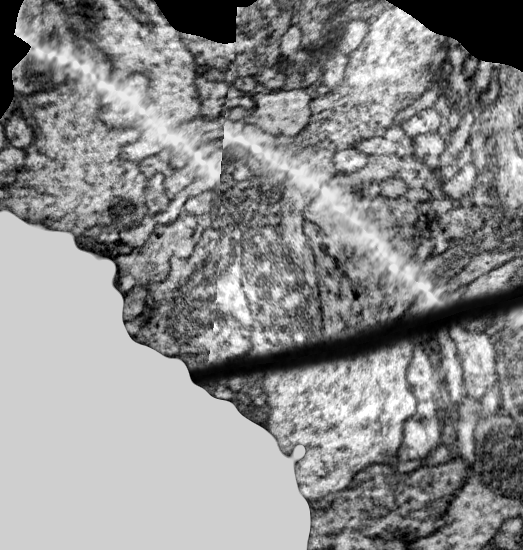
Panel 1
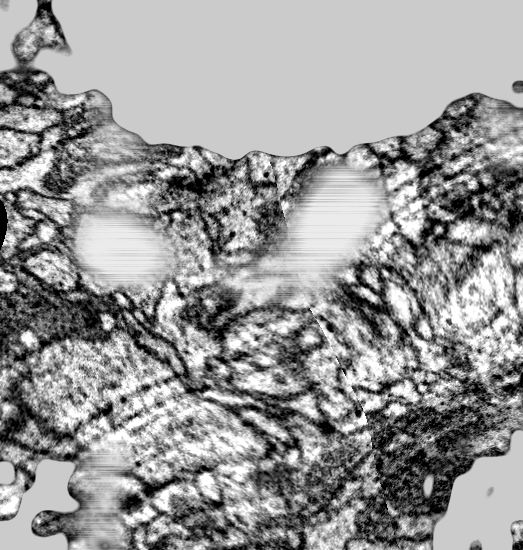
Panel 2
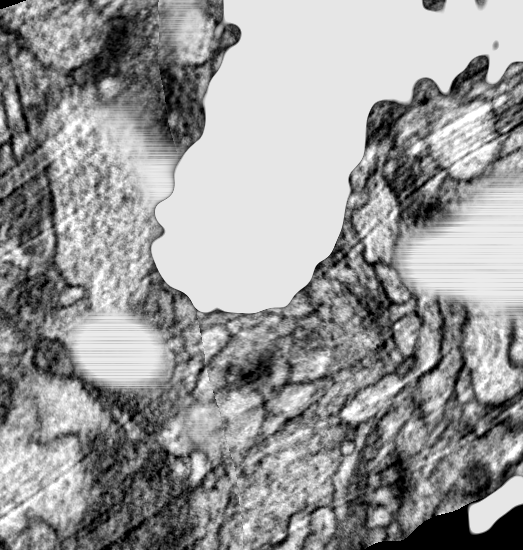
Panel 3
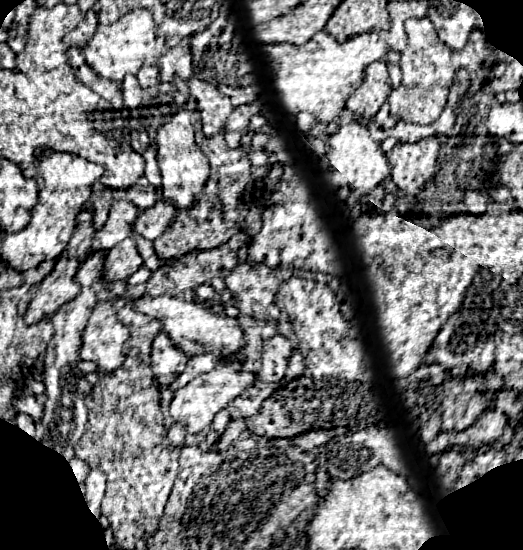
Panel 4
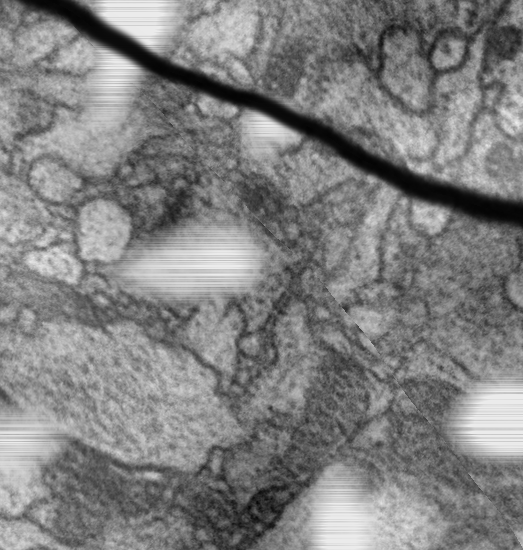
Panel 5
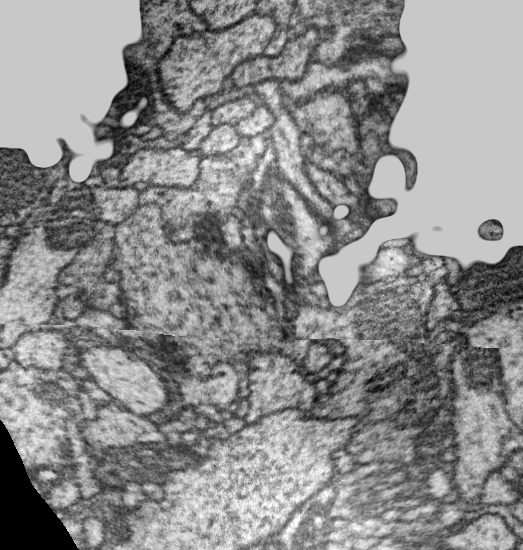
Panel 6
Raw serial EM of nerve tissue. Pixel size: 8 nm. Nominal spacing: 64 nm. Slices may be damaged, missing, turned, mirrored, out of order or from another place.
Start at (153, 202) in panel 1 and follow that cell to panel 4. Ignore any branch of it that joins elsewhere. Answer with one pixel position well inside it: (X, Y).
(142, 194)

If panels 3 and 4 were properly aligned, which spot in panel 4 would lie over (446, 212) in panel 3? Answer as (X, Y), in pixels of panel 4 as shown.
(110, 111)

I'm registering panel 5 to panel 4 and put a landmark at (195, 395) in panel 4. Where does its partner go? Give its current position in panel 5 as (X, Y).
(392, 311)

